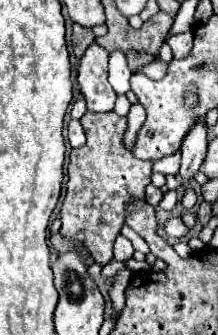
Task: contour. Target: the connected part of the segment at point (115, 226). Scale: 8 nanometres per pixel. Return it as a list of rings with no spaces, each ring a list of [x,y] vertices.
[[[86,112],[80,118],[80,124],[88,140],[82,148],[70,152],[66,198],[60,210],[62,234],[68,240],[84,244],[100,266],[110,262],[112,246],[124,226],[128,206],[134,200],[144,200],[144,188],[150,184],[152,174],[152,160],[138,160],[128,148],[124,148],[126,122],[128,118],[118,116],[116,112]]]

